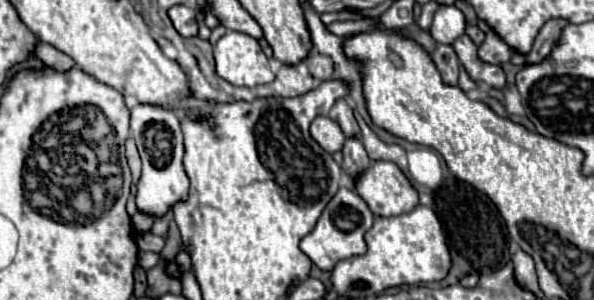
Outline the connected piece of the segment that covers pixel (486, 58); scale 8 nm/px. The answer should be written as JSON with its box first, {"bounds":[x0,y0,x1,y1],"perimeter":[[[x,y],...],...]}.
{"bounds":[478,30,514,64],"perimeter":[[[492,30],[486,34],[486,40],[478,48],[478,58],[486,64],[504,64],[510,60],[512,54],[514,50]]]}

